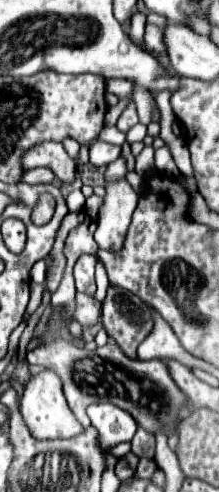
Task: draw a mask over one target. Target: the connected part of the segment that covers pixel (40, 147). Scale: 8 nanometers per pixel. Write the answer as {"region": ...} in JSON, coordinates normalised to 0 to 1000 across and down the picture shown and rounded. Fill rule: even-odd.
{"region":[[[247,287],[174,291],[164,299],[146,299],[110,311],[110,319],[100,319],[110,343],[155,343],[183,335],[228,339],[247,348],[247,356],[301,372],[320,372],[347,352],[338,323],[292,307],[283,291],[247,291]]]}

